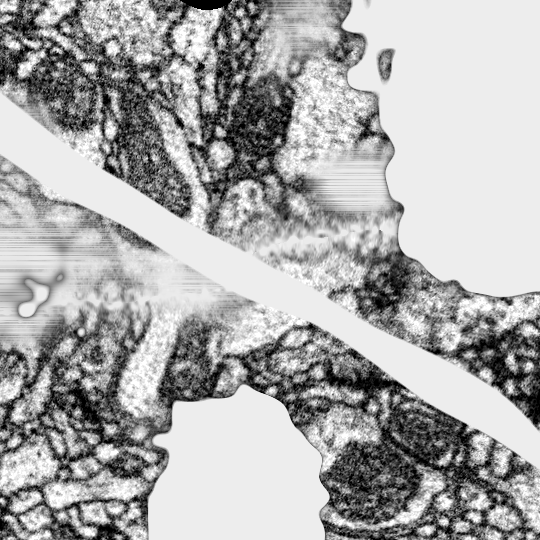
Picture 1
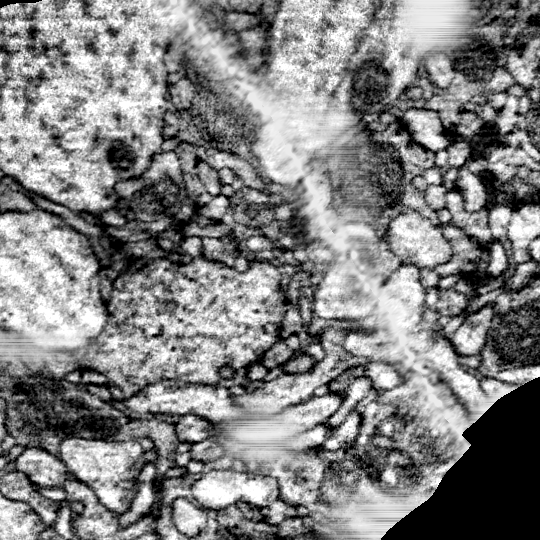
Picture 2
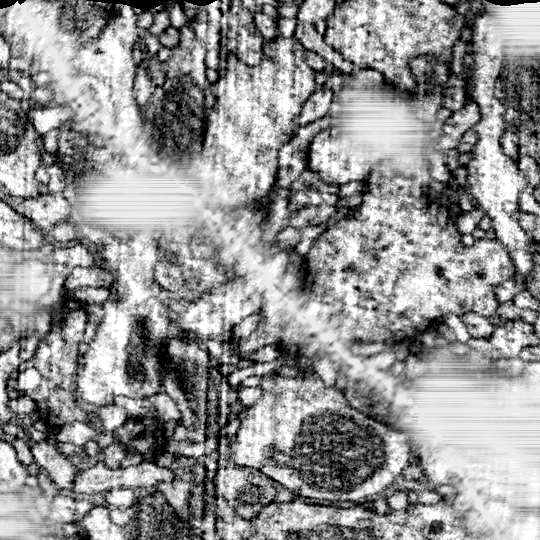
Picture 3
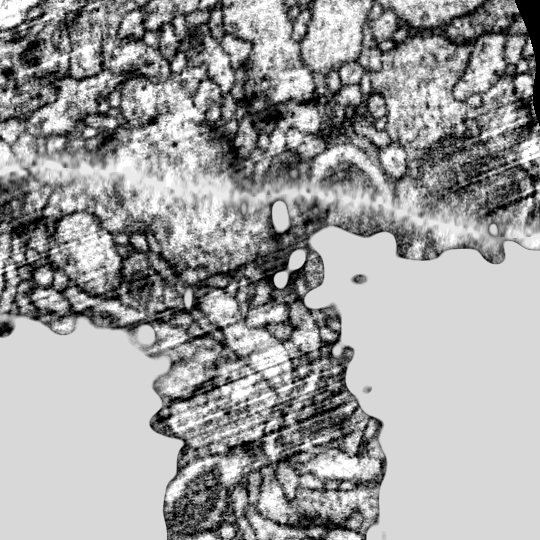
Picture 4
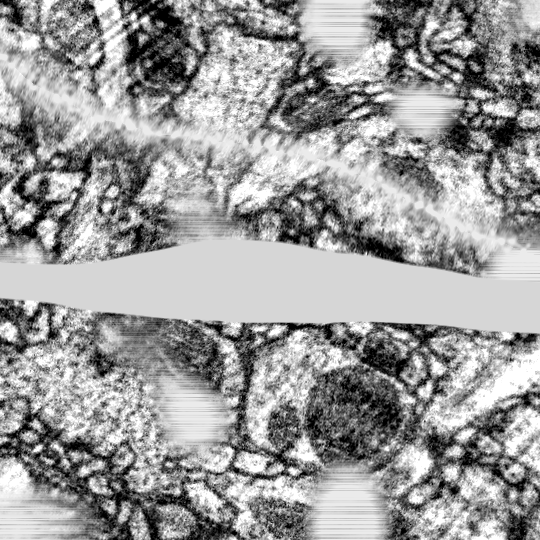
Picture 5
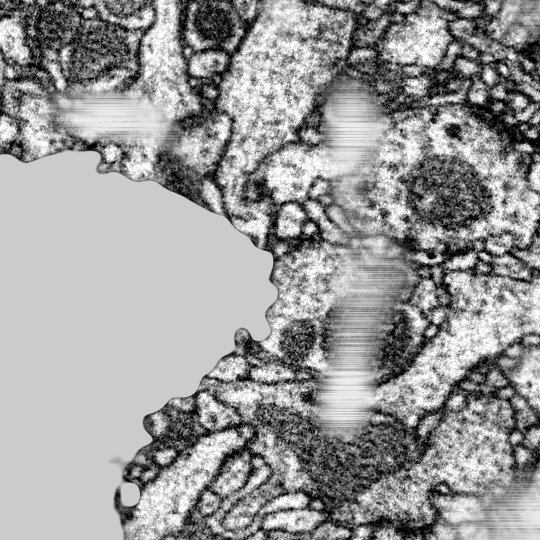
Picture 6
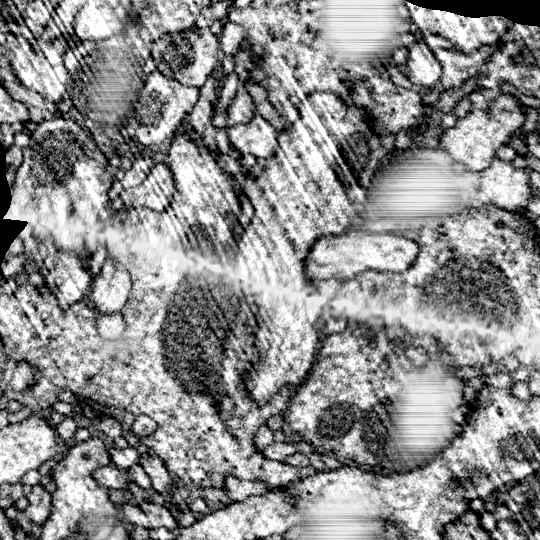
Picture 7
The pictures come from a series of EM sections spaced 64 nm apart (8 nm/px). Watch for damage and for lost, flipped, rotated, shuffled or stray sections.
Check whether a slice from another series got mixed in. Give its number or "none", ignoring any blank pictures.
2

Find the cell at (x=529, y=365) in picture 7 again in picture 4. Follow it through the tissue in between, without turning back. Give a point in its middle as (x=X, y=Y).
(x=208, y=93)

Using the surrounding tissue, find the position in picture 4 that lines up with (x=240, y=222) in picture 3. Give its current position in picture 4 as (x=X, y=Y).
(x=187, y=348)

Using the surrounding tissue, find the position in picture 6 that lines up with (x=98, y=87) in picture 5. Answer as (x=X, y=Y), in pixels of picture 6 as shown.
(x=148, y=51)

